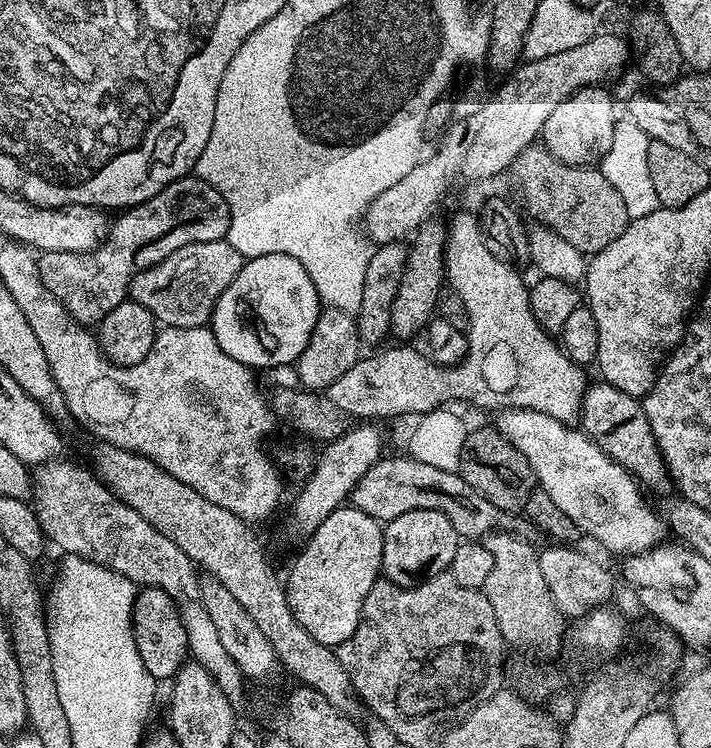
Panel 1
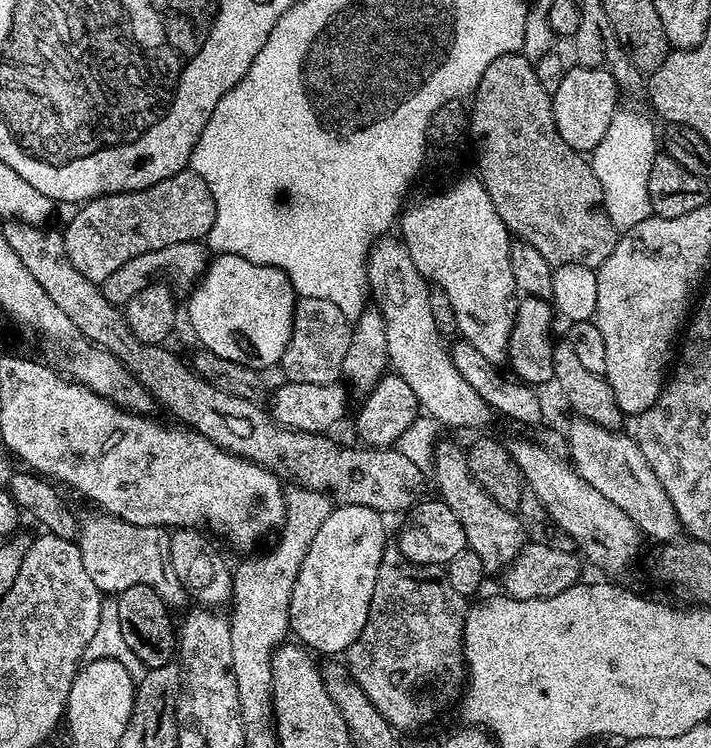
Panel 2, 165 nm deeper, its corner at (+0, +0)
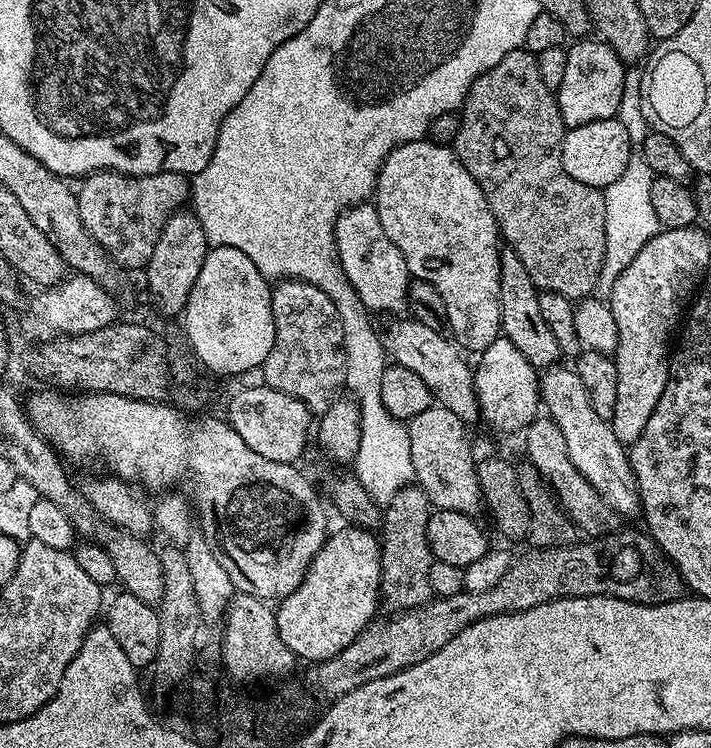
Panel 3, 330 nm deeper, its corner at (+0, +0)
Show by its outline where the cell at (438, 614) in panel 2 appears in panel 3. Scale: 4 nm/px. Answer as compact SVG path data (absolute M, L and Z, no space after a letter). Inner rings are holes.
M419 486L398 492L382 512L384 536L380 540L380 594L392 610L419 608L433 599L430 566L433 554L428 545L428 495Z

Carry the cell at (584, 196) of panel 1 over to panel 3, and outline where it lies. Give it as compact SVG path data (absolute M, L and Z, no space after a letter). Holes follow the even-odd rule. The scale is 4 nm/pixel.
M523 47L515 48L510 54L506 54L506 58L502 58L502 62L498 62L498 66L486 70L473 82L467 98L464 99L462 111L459 113L460 129L454 151L456 157L462 162L462 166L470 170L470 178L474 178L478 186L482 186L482 194L486 194L486 202L494 214L496 225L500 228L503 243L512 248L514 254L518 254L518 258L522 258L522 266L526 266L532 283L540 292L562 294L567 300L575 302L591 297L597 291L600 282L600 271L606 258L606 202L601 189L586 186L585 183L570 178L569 174L566 174L565 167L562 166L562 142L566 131L564 119L556 101L556 93L551 87L548 89L548 84L540 73L540 64L536 60L539 59Z

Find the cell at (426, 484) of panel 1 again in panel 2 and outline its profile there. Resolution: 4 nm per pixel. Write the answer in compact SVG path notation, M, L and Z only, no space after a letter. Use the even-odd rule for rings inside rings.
M10 220L3 225L2 231L6 236L6 242L22 258L26 270L34 279L42 285L42 290L50 294L50 299L65 312L66 318L78 326L78 330L84 337L92 341L99 348L105 348L112 356L116 356L130 370L131 374L147 391L152 398L160 403L176 418L181 425L187 426L191 431L205 436L210 442L214 442L220 448L233 452L235 456L241 456L244 460L254 462L266 470L270 470L281 481L297 488L309 488L319 492L327 492L337 505L349 504L350 506L370 506L370 510L381 514L388 512L407 513L413 504L417 503L425 495L424 475L425 469L420 468L410 458L395 447L374 448L371 446L359 446L360 448L343 448L331 440L331 435L318 432L299 432L293 428L284 428L267 411L260 409L261 405L254 400L246 398L234 398L234 394L226 394L218 390L210 382L206 382L187 363L183 362L165 345L142 343L134 337L124 321L123 311L117 305L111 304L104 296L101 285L95 280L87 280L70 262L66 254L64 237L59 231L51 232L51 227L24 224L20 220Z

